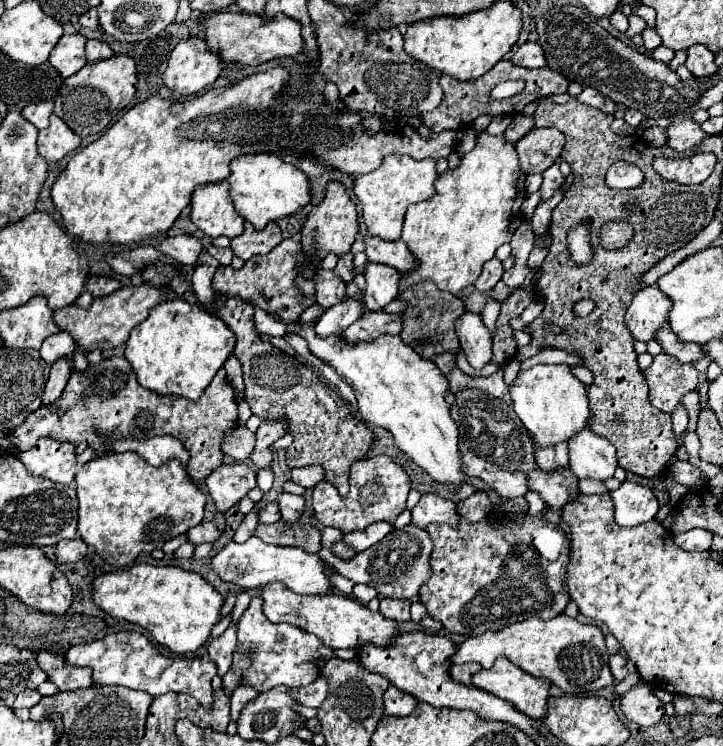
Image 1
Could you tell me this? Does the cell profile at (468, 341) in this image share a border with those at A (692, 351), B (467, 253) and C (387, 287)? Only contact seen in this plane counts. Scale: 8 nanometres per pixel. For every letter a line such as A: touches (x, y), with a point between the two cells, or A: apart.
A: apart
B: apart
C: apart

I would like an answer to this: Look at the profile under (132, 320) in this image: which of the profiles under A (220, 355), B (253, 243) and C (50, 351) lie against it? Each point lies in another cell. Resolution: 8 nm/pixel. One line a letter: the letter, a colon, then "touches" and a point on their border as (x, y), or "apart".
A: touches (144, 319)
B: apart
C: touches (71, 336)

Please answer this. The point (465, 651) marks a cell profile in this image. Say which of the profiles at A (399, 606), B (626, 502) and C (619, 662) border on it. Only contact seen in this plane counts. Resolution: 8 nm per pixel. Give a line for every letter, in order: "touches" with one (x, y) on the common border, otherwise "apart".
A: apart
B: apart
C: touches (611, 670)

